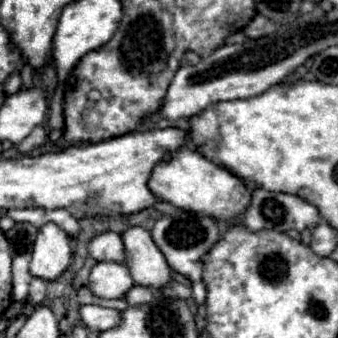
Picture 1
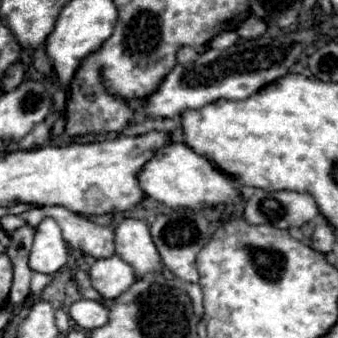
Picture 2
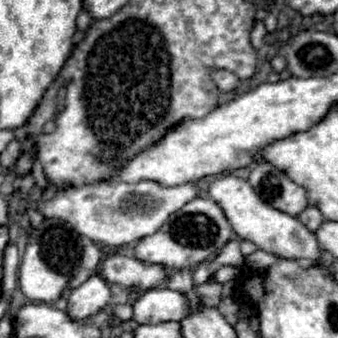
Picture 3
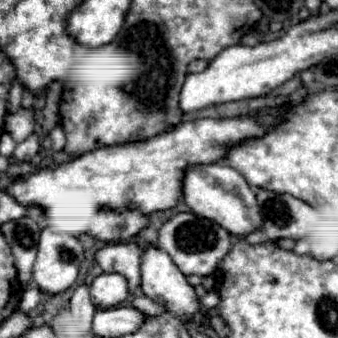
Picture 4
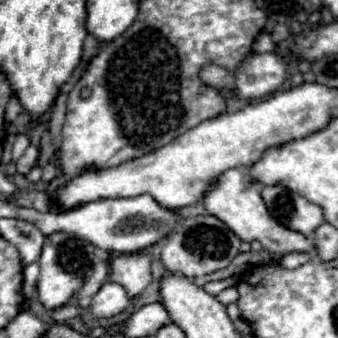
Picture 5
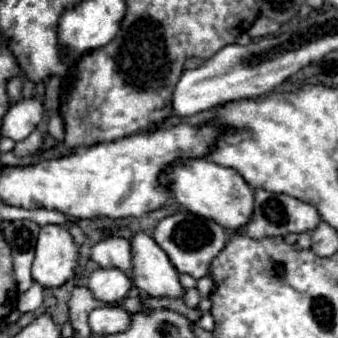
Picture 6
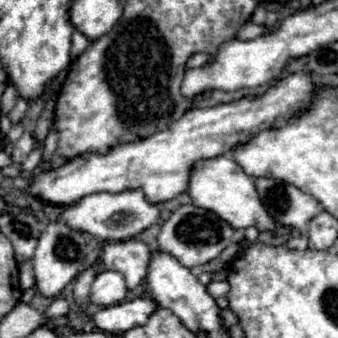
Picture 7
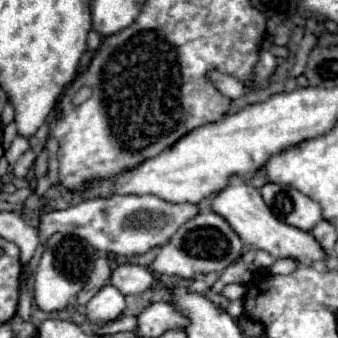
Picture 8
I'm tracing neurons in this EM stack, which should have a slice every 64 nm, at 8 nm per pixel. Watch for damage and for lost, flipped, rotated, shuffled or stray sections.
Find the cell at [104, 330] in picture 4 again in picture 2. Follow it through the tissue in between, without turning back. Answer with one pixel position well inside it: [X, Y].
[91, 315]

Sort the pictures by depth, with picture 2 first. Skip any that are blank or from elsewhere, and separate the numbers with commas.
2, 1, 6, 4, 7, 5, 8, 3

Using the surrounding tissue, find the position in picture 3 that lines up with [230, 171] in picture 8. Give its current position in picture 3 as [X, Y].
[216, 158]

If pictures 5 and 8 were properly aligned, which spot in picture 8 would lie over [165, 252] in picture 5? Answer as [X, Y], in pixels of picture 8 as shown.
[162, 252]

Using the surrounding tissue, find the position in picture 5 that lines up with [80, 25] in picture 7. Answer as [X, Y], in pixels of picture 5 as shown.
[88, 32]

